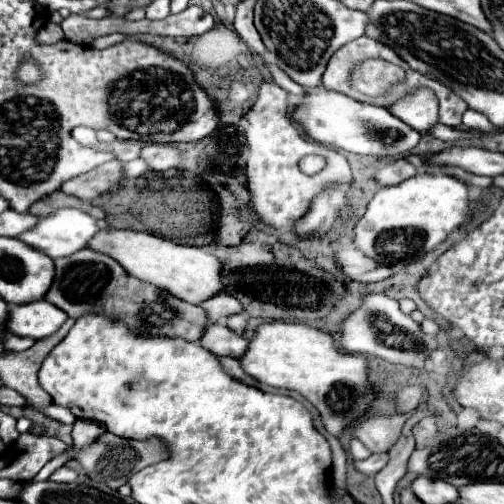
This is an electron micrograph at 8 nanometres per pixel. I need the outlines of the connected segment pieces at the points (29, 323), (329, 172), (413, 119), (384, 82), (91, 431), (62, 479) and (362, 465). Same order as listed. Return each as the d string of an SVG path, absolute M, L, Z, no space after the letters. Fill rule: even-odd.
M45 299L25 305L11 305L7 317L7 331L17 337L33 337L37 341L55 333L65 319L67 313Z
M261 85L255 105L245 113L245 139L247 139L247 165L245 165L245 189L249 191L249 207L257 219L275 229L287 229L293 225L309 207L313 195L317 195L331 181L349 181L351 169L343 153L325 147L317 141L309 141L303 128L292 116L295 109L295 95L279 85ZM305 155L323 155L327 167L317 175L303 175L299 171L299 159Z
M425 87L409 91L399 101L393 101L387 109L419 133L427 133L433 125L437 125L437 97L433 97L433 91Z
M365 59L349 75L349 85L365 95L377 97L383 95L391 83L403 79L403 75L405 71L399 65L381 59Z
M77 419L73 425L73 447L83 447L95 441L101 433L105 433L105 425L99 425L99 431L97 431L97 423Z
M59 467L53 475L51 481L59 481L59 483L75 483L77 481L77 473L71 467Z
M371 455L369 459L363 461L355 461L355 469L361 471L363 475L375 475L383 465L387 463L387 459L383 459L383 455Z

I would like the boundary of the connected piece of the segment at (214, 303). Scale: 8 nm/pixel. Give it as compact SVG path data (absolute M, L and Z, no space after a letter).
M217 293L217 297L211 297L211 301L203 301L201 309L205 309L205 313L209 313L211 323L223 321L229 315L235 315L235 313L243 311L241 303L227 293Z

